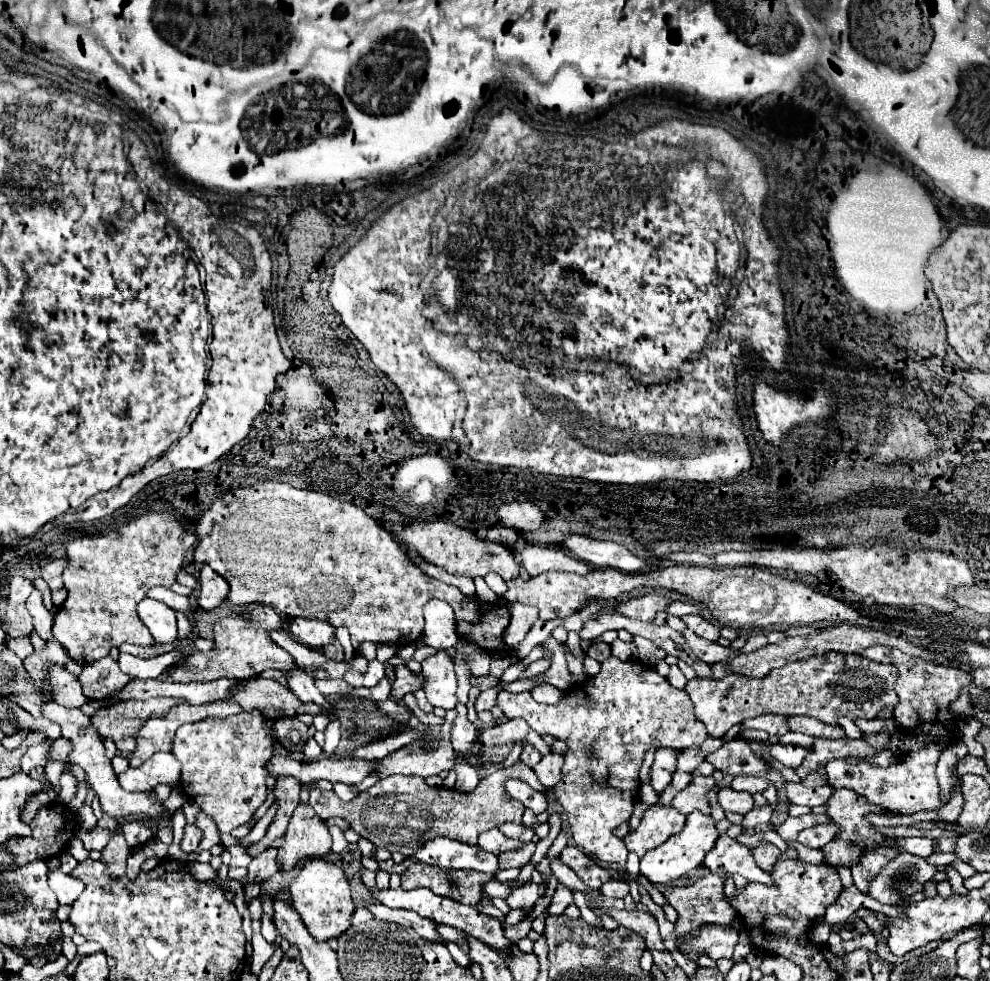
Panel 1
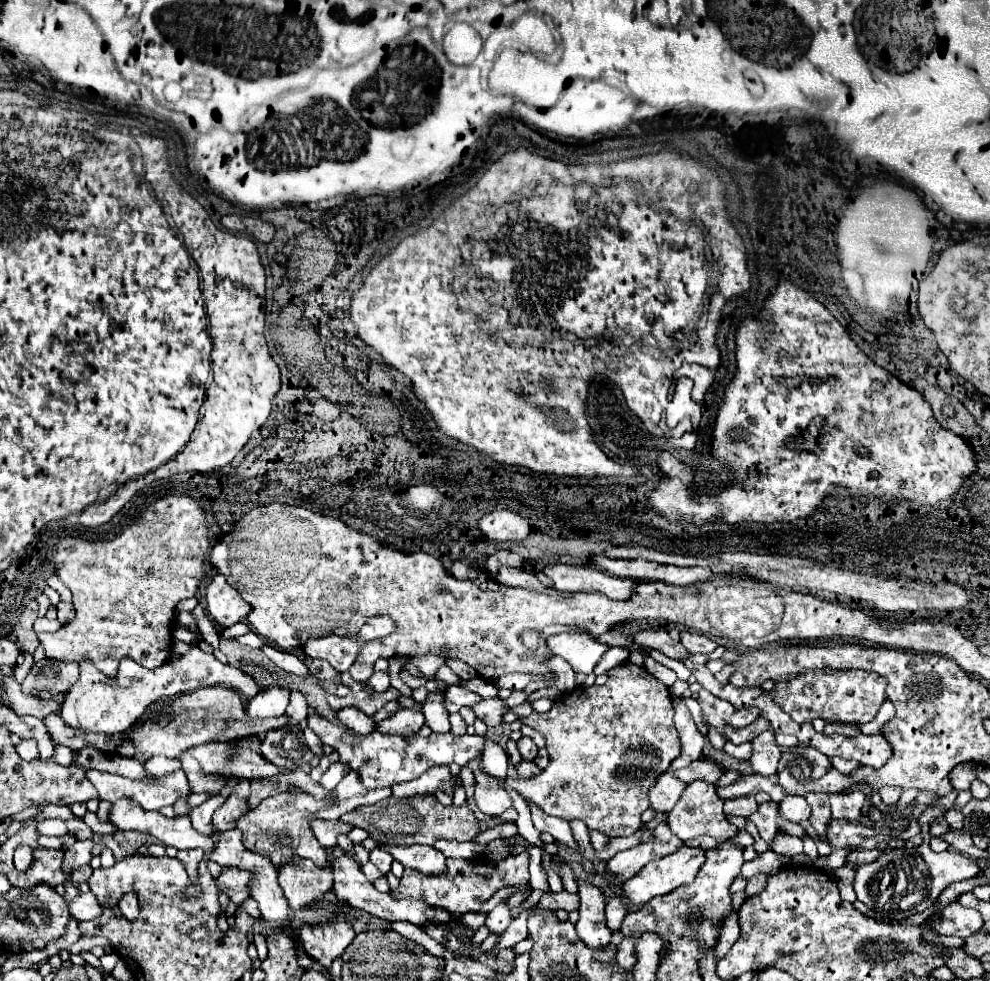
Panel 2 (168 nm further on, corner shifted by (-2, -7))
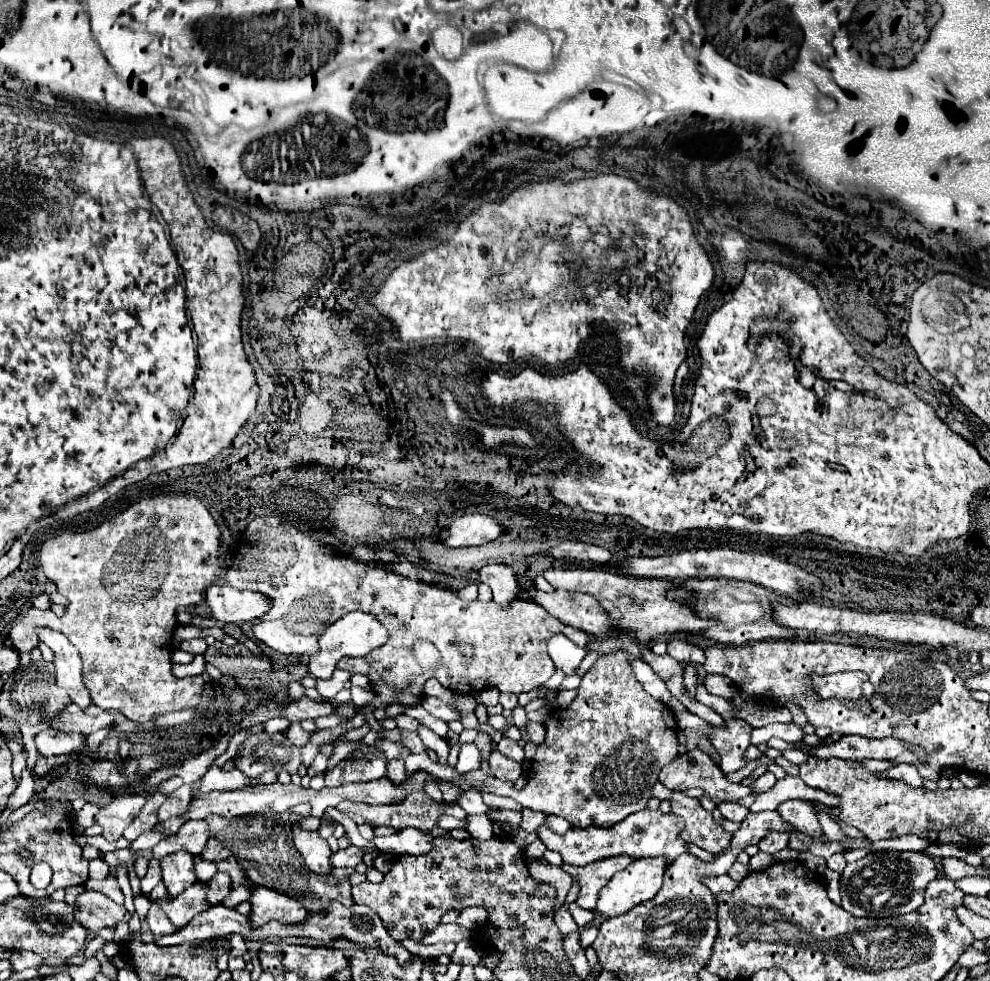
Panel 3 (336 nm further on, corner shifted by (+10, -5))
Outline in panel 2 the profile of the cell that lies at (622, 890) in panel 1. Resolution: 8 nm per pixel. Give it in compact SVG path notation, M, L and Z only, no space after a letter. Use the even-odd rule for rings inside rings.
M612 897L606 905L606 927L616 933L620 929L622 919L626 917L626 903L622 901L622 897Z

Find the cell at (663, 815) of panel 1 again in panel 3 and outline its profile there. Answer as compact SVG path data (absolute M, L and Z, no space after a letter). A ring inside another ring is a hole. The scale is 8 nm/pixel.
M610 857L610 859L600 859L598 863L588 863L586 867L574 867L574 865L562 865L564 871L568 871L572 877L578 877L580 881L580 895L576 903L584 909L594 911L596 901L598 901L598 891L612 879L614 873L622 871L628 867L634 859L632 857Z

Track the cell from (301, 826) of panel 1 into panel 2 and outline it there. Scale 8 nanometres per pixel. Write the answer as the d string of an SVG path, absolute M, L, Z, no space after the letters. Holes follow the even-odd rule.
M294 861L278 871L278 885L292 909L304 907L332 889L332 869L318 869L312 861Z

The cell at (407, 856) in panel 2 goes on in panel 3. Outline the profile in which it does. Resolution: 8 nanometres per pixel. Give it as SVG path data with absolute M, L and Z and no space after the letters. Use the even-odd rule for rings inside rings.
M348 845L348 849L340 849L338 853L332 855L332 863L334 867L356 867L364 861L366 851L356 847L356 845Z

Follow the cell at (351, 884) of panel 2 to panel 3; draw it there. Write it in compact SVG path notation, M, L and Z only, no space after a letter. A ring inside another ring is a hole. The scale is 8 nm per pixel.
M294 823L292 825L292 839L294 839L294 845L300 851L300 855L304 857L304 863L308 865L310 871L320 873L320 875L328 875L332 871L330 845L324 839L320 839L316 831L308 833L308 831L300 829L298 823Z

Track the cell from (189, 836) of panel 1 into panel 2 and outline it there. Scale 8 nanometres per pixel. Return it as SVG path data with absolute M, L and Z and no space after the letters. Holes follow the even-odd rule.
M190 849L190 851L178 851L178 861L182 861L182 865L186 867L188 871L188 877L190 881L194 883L196 877L198 877L198 865L204 857L204 851L202 849Z

